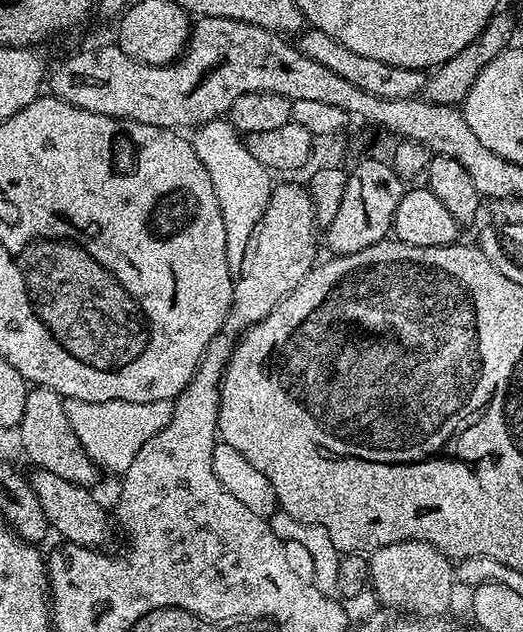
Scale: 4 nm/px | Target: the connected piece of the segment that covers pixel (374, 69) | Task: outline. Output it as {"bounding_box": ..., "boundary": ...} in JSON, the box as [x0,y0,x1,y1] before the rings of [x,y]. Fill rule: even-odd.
{"bounding_box":[298,29,429,100],"boundary":[[[305,29],[299,35],[298,45],[306,56],[310,56],[310,60],[322,64],[322,68],[330,68],[330,72],[350,80],[354,88],[362,88],[362,92],[370,92],[370,96],[378,96],[382,100],[415,98],[428,85],[429,75],[425,71],[398,68],[394,64],[382,64],[382,60],[370,60],[366,56],[358,56],[358,52],[350,52],[346,44],[338,44],[338,40],[326,36],[326,32],[321,30]]]}

